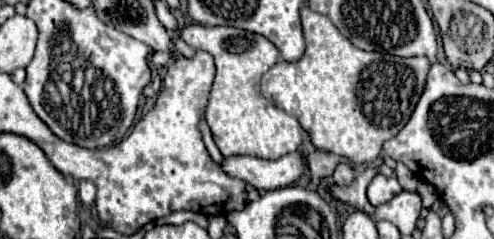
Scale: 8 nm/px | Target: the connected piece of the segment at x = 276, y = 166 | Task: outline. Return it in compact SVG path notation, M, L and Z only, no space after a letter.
M299 151L287 153L275 161L259 157L225 157L225 161L221 163L221 167L229 175L239 177L261 191L279 189L295 183L303 175L305 165L307 163Z

